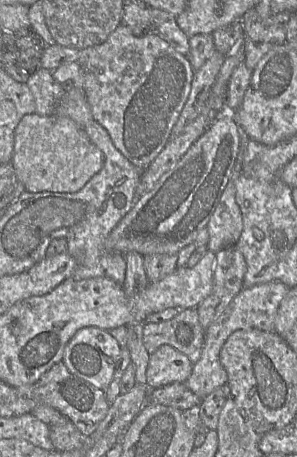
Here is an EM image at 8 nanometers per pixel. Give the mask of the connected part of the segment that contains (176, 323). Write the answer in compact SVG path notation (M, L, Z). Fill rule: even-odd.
M182 309L171 320L160 323L144 323L143 345L151 355L163 345L169 345L187 356L190 361L196 363L204 346L206 330L201 326L197 310Z

